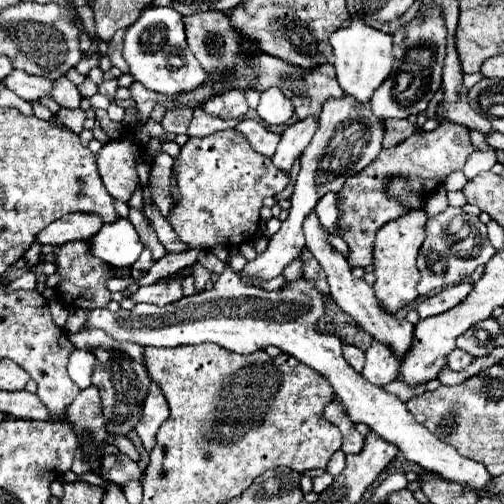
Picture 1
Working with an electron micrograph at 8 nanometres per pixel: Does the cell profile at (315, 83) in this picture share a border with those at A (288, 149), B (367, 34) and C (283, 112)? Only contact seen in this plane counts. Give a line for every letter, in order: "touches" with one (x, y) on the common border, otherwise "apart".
A: touches (308, 117)
B: touches (336, 78)
C: touches (285, 96)

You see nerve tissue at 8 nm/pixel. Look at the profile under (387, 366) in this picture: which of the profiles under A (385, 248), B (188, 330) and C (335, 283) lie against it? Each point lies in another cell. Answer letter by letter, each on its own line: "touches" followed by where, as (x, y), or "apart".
A: apart
B: touches (369, 382)
C: touches (387, 348)

